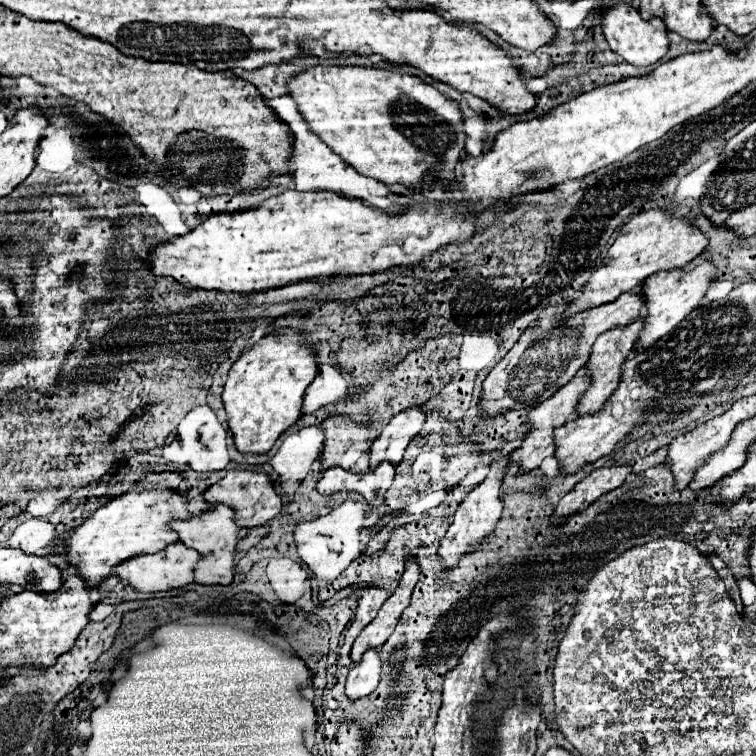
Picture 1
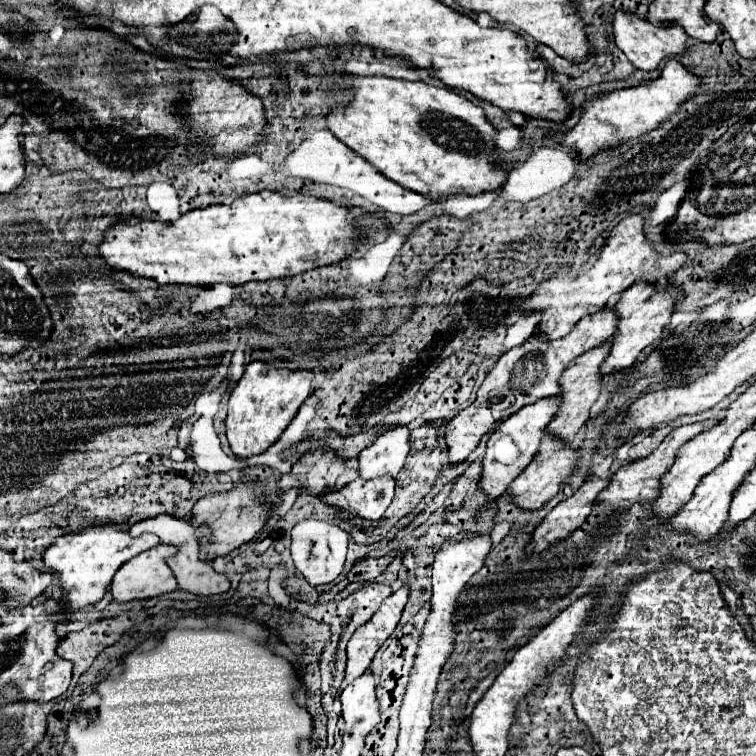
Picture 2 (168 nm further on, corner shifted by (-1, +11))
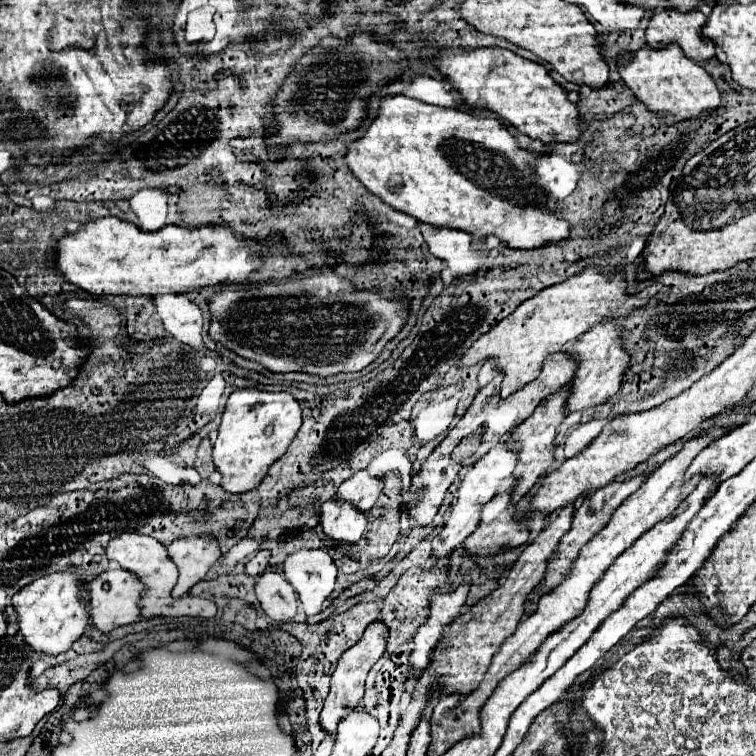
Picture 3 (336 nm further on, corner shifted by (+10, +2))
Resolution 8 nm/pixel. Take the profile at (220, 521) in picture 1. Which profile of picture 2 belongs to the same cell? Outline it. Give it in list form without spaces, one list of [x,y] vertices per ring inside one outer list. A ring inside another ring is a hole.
[[[160,515],[160,517],[154,517],[154,519],[144,519],[140,523],[134,523],[130,527],[130,533],[132,533],[132,537],[138,537],[142,533],[154,533],[154,535],[160,537],[160,543],[176,545],[178,555],[168,559],[168,567],[172,569],[172,573],[174,573],[174,577],[178,581],[178,589],[190,591],[190,593],[196,593],[196,595],[204,595],[204,597],[226,593],[230,589],[228,577],[222,575],[222,573],[216,573],[212,569],[212,561],[210,563],[200,561],[200,557],[198,557],[198,537],[208,535],[208,527],[198,527],[196,529],[190,519],[178,519],[178,517],[170,517],[170,515]]]

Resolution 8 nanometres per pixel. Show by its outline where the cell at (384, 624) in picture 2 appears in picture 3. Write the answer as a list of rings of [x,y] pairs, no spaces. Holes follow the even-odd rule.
[[[381,620],[371,622],[371,624],[367,626],[365,634],[361,636],[361,640],[359,640],[355,646],[351,646],[349,650],[345,650],[343,656],[339,658],[339,664],[337,664],[333,676],[331,676],[331,692],[329,692],[327,700],[325,700],[325,706],[323,706],[321,718],[319,718],[321,726],[323,726],[327,732],[335,734],[337,722],[339,722],[353,706],[357,706],[357,702],[363,698],[367,672],[371,670],[371,666],[373,666],[373,664],[381,658],[381,654],[385,652],[387,636],[389,636],[389,630],[387,630],[387,626],[385,626]]]

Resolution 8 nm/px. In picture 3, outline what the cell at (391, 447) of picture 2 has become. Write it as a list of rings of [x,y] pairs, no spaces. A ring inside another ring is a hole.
[[[359,470],[339,486],[337,496],[345,498],[347,502],[353,502],[353,506],[361,510],[371,510],[381,490],[383,490],[383,478],[373,478],[367,470]]]

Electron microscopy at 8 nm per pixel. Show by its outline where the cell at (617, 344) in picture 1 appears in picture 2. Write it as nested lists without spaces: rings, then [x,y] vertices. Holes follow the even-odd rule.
[[[600,345],[600,347],[590,349],[588,353],[580,355],[576,361],[572,361],[572,365],[568,369],[564,369],[564,373],[560,377],[560,391],[558,391],[562,401],[560,401],[556,415],[548,423],[546,433],[560,433],[560,437],[564,437],[564,441],[568,441],[568,443],[574,441],[580,427],[590,419],[590,407],[594,405],[594,401],[600,395],[602,377],[598,375],[598,369],[600,369],[600,363],[606,359],[606,355],[608,355],[608,345]]]

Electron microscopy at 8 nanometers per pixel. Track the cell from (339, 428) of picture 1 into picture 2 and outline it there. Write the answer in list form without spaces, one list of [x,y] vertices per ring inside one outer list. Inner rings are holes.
[[[310,451],[290,473],[278,481],[278,493],[284,495],[288,489],[306,489],[314,497],[322,497],[326,491],[340,489],[348,481],[358,477],[358,461],[338,459],[334,451]]]

